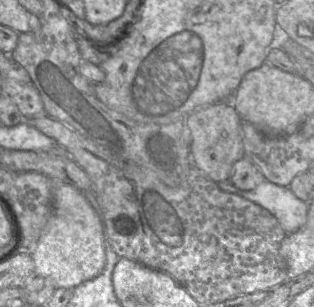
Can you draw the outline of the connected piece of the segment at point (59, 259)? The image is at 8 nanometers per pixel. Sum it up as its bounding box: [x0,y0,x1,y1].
[30,182,106,289]

